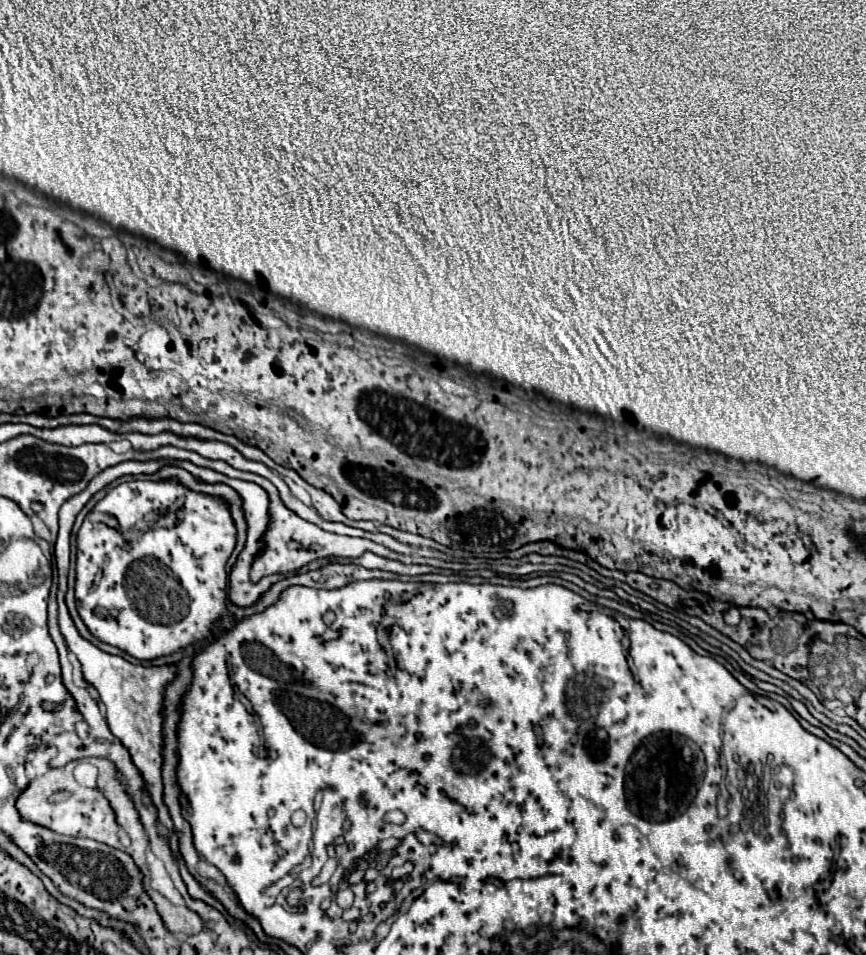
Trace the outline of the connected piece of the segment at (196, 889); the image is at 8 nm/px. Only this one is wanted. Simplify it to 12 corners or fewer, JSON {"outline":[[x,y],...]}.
{"outline":[[178,857],[182,879],[194,899],[202,899],[220,911],[222,903],[208,893],[186,869],[182,857]]}

